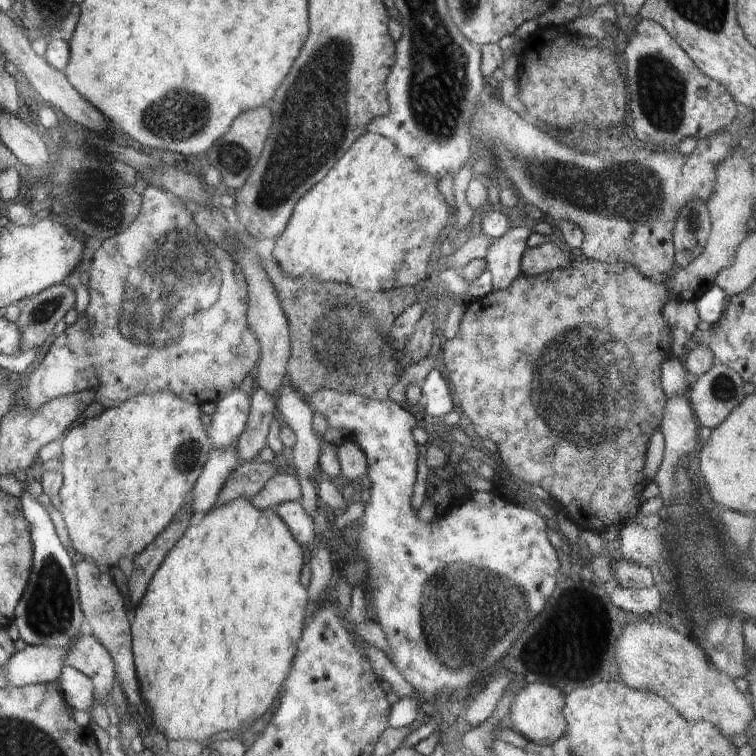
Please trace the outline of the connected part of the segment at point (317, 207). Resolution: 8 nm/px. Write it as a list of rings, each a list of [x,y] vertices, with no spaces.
[[[364,134],[360,136],[352,146],[350,150],[334,164],[334,168],[316,184],[312,186],[300,200],[294,206],[292,210],[292,216],[284,228],[284,232],[278,236],[275,240],[275,246],[273,249],[273,257],[277,264],[284,267],[289,273],[288,277],[302,278],[302,280],[326,280],[326,282],[346,282],[354,288],[366,288],[366,290],[372,290],[376,292],[376,288],[380,288],[382,292],[390,290],[390,288],[400,288],[400,286],[414,286],[418,282],[424,280],[426,276],[431,276],[429,271],[430,256],[432,256],[432,250],[436,246],[436,241],[440,241],[445,236],[449,229],[450,224],[453,222],[453,212],[450,208],[450,204],[446,202],[445,196],[442,196],[442,192],[438,190],[438,180],[432,178],[430,174],[422,174],[416,166],[414,160],[402,156],[400,152],[394,150],[394,142],[390,138],[384,138],[380,134]]]

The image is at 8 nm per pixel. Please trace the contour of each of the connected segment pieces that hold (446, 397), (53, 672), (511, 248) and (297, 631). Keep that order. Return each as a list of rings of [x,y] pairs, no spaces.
[[[438,369],[430,370],[424,381],[418,384],[422,390],[422,410],[430,416],[445,417],[450,411],[454,410],[455,404],[446,380],[442,378]]]
[[[74,641],[68,642],[64,648],[52,648],[44,644],[28,645],[24,650],[13,653],[12,658],[2,666],[8,680],[7,686],[22,687],[58,681],[68,648],[72,644]]]
[[[527,224],[510,227],[504,236],[496,238],[488,248],[486,259],[494,291],[508,288],[521,275],[521,260],[530,233]]]
[[[239,498],[228,502],[228,504],[222,504],[222,506],[214,506],[207,513],[200,515],[194,521],[194,526],[190,526],[184,532],[184,536],[174,544],[174,548],[168,552],[162,566],[154,574],[152,582],[148,584],[146,596],[142,598],[144,602],[140,601],[140,604],[135,607],[136,612],[131,615],[134,619],[130,624],[132,656],[138,686],[142,682],[140,696],[144,694],[142,700],[148,708],[150,722],[147,723],[147,727],[149,727],[150,735],[153,733],[162,734],[168,740],[182,738],[198,738],[200,740],[200,738],[204,738],[204,741],[208,741],[210,734],[218,734],[220,730],[224,730],[224,732],[236,732],[241,736],[242,732],[246,732],[256,720],[264,715],[264,712],[270,708],[270,704],[273,704],[282,682],[286,680],[297,651],[296,648],[298,648],[298,642],[300,642],[300,636],[304,630],[304,618],[308,618],[310,613],[307,588],[302,588],[302,584],[300,584],[300,571],[303,564],[300,543],[292,536],[275,509],[258,510],[250,499]]]

